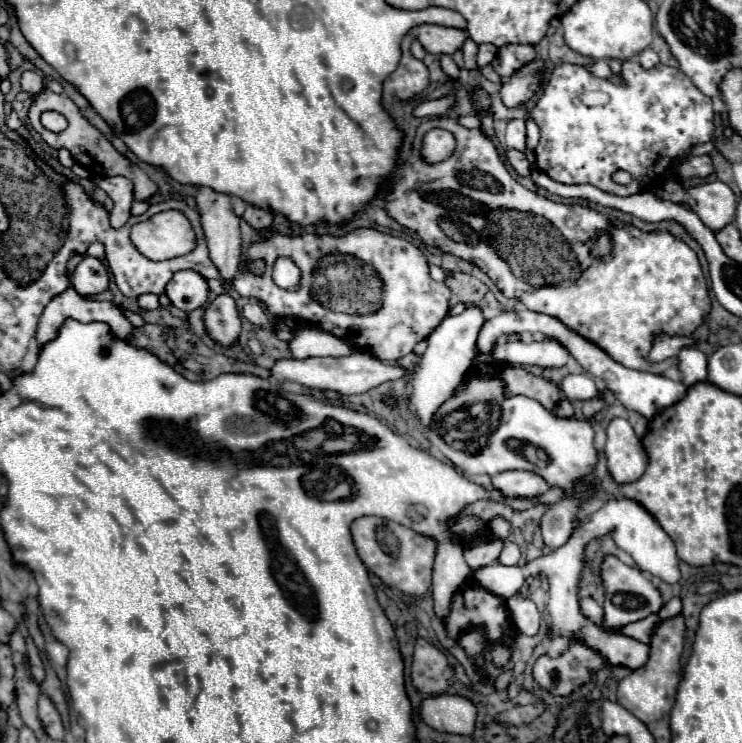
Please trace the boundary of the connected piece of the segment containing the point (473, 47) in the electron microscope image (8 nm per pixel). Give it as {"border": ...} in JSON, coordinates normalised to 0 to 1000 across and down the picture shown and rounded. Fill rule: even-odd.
{"border":[[[631,50],[631,52],[625,55],[623,69],[625,69],[625,87],[628,87],[628,93],[642,93],[642,71],[644,71],[644,61]]]}

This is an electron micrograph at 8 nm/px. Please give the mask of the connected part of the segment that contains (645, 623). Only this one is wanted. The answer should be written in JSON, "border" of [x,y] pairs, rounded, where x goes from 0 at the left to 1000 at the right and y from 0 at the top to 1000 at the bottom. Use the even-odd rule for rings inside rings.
{"border":[[[876,828],[865,836],[857,836],[857,838],[849,838],[846,844],[838,844],[836,852],[844,855],[844,857],[852,857],[857,863],[865,863],[865,865],[873,865],[873,860],[879,857],[879,849],[884,844],[884,838],[889,836],[887,828]]]}

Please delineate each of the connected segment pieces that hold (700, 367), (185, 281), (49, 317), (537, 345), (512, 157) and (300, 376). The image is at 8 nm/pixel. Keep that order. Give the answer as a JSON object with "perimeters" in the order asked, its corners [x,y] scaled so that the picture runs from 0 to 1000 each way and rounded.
{"perimeters":[[[[938,467],[919,470],[914,475],[914,497],[922,502],[922,513],[919,515],[933,521],[933,515],[941,515],[943,510],[954,507],[954,483]]],[[[240,365],[224,384],[224,400],[235,413],[256,421],[280,402],[278,376],[261,365]]],[[[97,386],[89,389],[86,394],[75,397],[59,416],[57,427],[54,427],[54,435],[51,435],[51,448],[49,448],[49,459],[51,459],[51,470],[59,467],[59,462],[67,462],[81,440],[86,437],[86,429],[102,429],[108,435],[124,435],[124,432],[137,432],[137,435],[146,435],[154,456],[162,456],[162,459],[175,459],[178,456],[178,435],[173,432],[173,427],[167,424],[167,419],[162,413],[156,413],[151,405],[124,405],[124,402],[116,402],[116,400],[108,400]]],[[[741,456],[720,459],[714,464],[704,459],[687,459],[666,470],[666,480],[685,491],[725,491],[725,494],[760,494],[768,483],[765,472]]],[[[685,201],[682,206],[687,222],[695,227],[698,236],[706,236],[706,238],[714,238],[714,222],[712,222],[712,214],[704,203],[695,203],[695,201]]],[[[488,472],[488,475],[477,475],[477,478],[466,478],[466,480],[415,480],[415,483],[375,483],[367,497],[364,497],[367,507],[375,513],[396,513],[404,515],[415,524],[426,524],[426,526],[453,526],[461,532],[482,532],[482,529],[493,529],[501,521],[509,521],[518,513],[528,513],[542,507],[542,497],[539,494],[528,494],[528,491],[518,491],[512,483],[507,483],[504,478]]]]}

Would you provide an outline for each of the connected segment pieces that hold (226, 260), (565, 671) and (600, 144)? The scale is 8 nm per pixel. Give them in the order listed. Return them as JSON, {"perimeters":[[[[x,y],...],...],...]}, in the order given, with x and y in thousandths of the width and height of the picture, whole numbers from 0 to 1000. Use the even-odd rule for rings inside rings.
{"perimeters":[[[[272,252],[264,262],[264,276],[272,295],[272,306],[275,306],[275,316],[278,316],[278,327],[283,338],[283,351],[291,357],[299,378],[313,378],[321,367],[326,338],[323,338],[323,295],[313,287],[310,265],[291,260],[280,252]]],[[[771,860],[755,884],[730,882],[720,892],[722,919],[744,935],[768,935],[798,914],[798,906],[819,895],[809,876],[798,876],[784,860]]],[[[841,82],[836,104],[841,114],[827,114],[806,106],[787,90],[765,85],[752,87],[741,98],[730,131],[714,149],[714,160],[728,171],[728,192],[720,203],[728,230],[752,246],[794,246],[836,265],[860,260],[876,249],[889,249],[898,238],[954,238],[962,230],[954,209],[930,211],[916,222],[911,214],[927,198],[957,190],[962,176],[960,133],[919,96],[898,87],[884,87],[871,96],[857,82]],[[803,122],[817,125],[822,131],[819,139],[787,139],[784,131]],[[830,230],[846,230],[853,238],[852,246],[827,246],[825,236]]]]}

